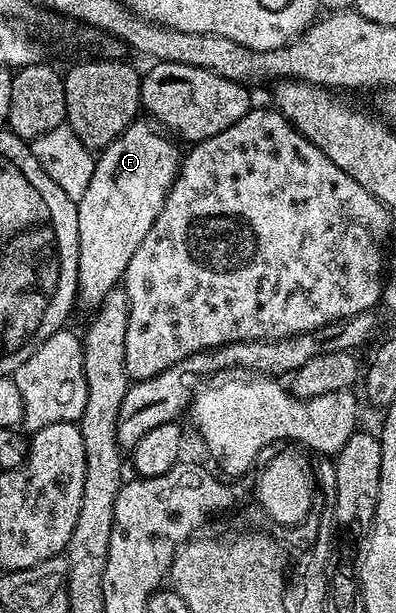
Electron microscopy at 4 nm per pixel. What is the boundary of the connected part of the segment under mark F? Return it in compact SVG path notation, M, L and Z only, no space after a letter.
M135 121L131 123L129 129L124 133L120 133L120 137L116 137L116 141L112 141L107 147L101 148L100 154L94 161L92 181L88 181L88 189L84 189L84 197L76 200L78 204L78 298L76 303L79 308L90 307L89 309L97 309L104 301L104 297L108 297L108 293L115 290L123 282L128 269L128 261L132 261L132 253L136 253L136 249L140 249L140 241L144 241L144 237L148 237L148 229L152 229L152 221L156 221L156 217L172 189L174 179L178 175L180 151L178 155L177 145L179 146L179 144L169 134L155 129L149 122L146 122L147 124L142 122Z

